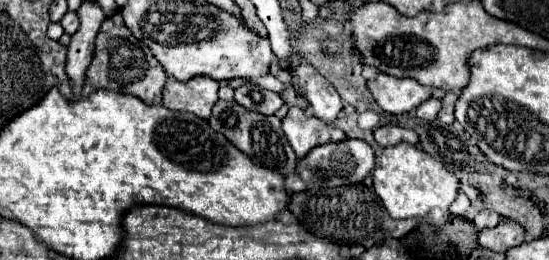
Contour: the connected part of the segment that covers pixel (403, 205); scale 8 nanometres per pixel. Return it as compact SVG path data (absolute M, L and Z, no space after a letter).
M411 144L389 146L377 156L373 168L373 186L391 218L425 218L425 222L433 226L443 226L447 222L449 206L459 192L457 176L449 172L443 162L431 158Z

